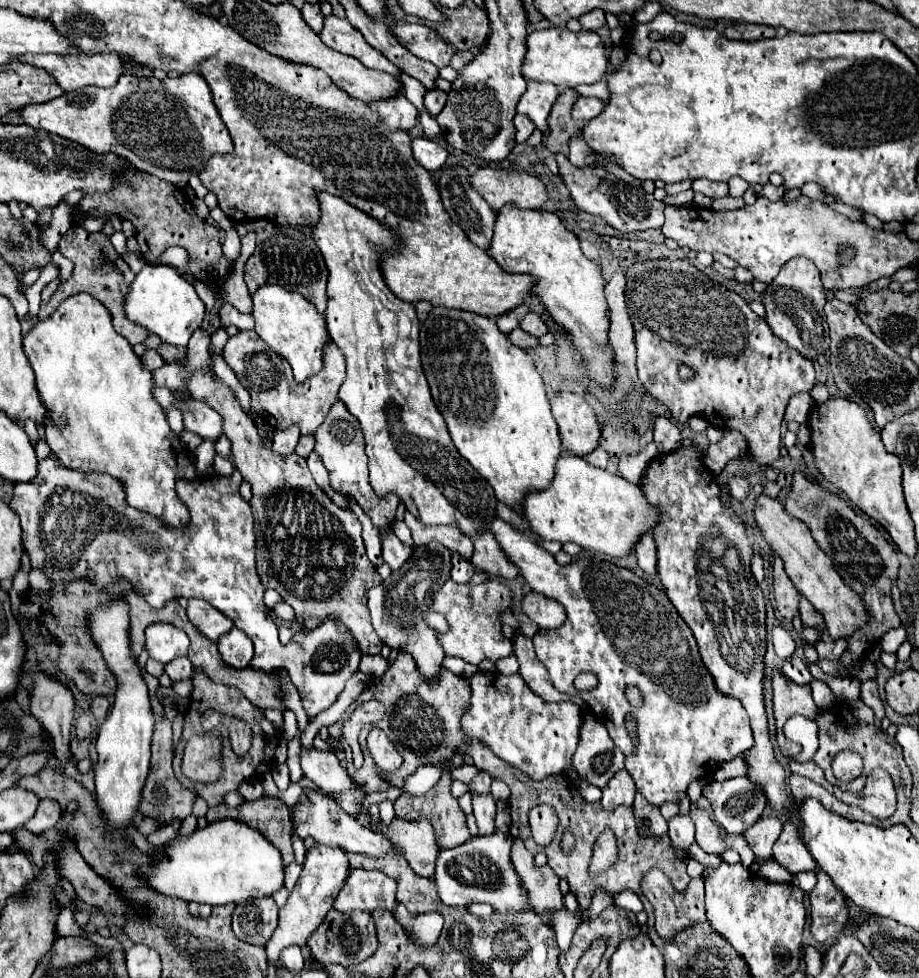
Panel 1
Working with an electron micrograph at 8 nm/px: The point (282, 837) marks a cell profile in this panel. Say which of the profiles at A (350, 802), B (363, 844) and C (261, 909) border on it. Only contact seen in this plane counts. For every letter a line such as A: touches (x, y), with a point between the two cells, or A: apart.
A: apart
B: touches (291, 823)
C: apart

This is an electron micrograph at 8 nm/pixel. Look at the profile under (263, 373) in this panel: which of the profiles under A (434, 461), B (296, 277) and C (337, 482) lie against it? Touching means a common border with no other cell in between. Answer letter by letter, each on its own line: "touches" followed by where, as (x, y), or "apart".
A: touches (344, 365)
B: apart
C: touches (325, 415)

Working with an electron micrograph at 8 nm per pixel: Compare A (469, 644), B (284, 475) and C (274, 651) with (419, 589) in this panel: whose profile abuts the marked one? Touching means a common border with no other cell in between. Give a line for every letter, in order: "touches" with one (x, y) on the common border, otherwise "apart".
A: touches (439, 644)
B: touches (370, 614)
C: apart

